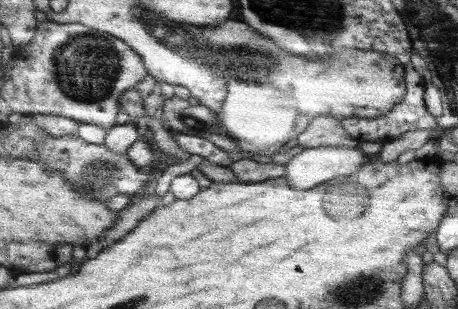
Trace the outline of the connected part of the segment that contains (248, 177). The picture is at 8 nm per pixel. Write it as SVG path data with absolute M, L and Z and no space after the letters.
M242 159L230 165L230 171L238 183L260 183L266 179L278 179L284 175L284 165L262 161L262 159Z

